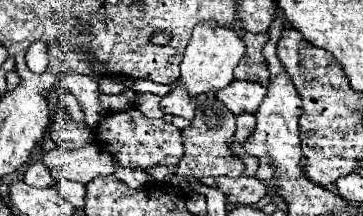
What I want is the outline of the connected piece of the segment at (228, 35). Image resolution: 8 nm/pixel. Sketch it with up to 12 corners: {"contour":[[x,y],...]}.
{"contour":[[201,23],[179,79],[193,97],[233,81],[245,45],[231,27]]}

